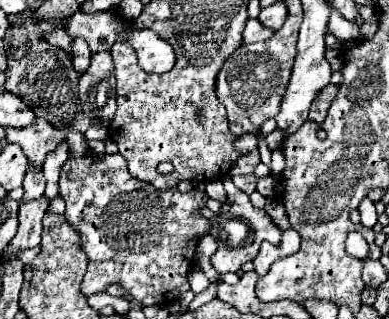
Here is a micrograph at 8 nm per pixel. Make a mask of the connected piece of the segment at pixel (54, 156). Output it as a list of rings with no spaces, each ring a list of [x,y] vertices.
[[[63,141],[57,145],[55,151],[51,151],[45,159],[45,165],[43,165],[43,175],[47,179],[47,187],[45,187],[45,193],[43,197],[47,199],[55,199],[59,195],[57,191],[57,181],[59,181],[59,169],[61,169],[61,163],[67,159],[69,155],[69,145]]]

